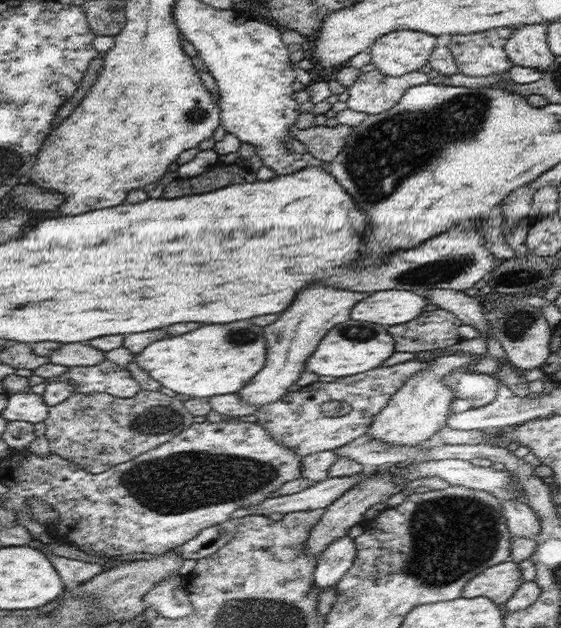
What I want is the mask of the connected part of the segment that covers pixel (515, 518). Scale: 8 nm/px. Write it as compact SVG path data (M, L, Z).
M501 499L505 521L512 537L533 537L540 532L538 514L521 499Z

